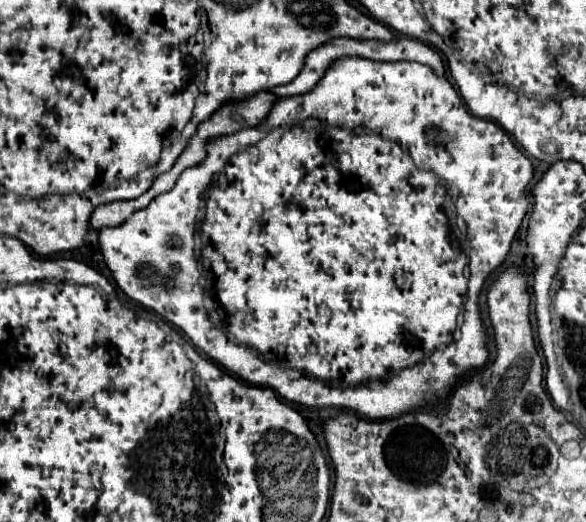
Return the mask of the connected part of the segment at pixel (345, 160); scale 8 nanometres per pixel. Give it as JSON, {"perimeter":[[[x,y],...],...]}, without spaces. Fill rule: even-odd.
{"perimeter":[[[352,56],[352,58],[340,58],[340,60],[334,62],[334,66],[328,68],[328,72],[324,74],[324,78],[318,82],[318,86],[316,86],[310,94],[290,96],[290,98],[278,98],[276,104],[274,104],[274,108],[272,108],[272,112],[270,112],[268,118],[262,122],[262,126],[256,126],[256,128],[244,128],[244,130],[240,130],[240,132],[236,132],[236,134],[216,138],[216,140],[210,142],[208,150],[210,150],[210,152],[208,152],[208,158],[202,162],[202,166],[198,164],[196,168],[184,170],[184,172],[180,174],[178,182],[176,182],[176,186],[174,186],[170,192],[156,196],[156,198],[154,198],[144,210],[134,212],[124,224],[114,226],[114,228],[102,228],[102,230],[100,230],[100,250],[102,250],[102,254],[104,254],[104,262],[106,262],[108,268],[112,270],[112,276],[114,276],[116,284],[120,286],[122,292],[126,292],[126,296],[130,296],[132,300],[144,304],[146,308],[154,310],[156,314],[164,316],[168,322],[172,322],[174,326],[178,326],[184,334],[188,334],[188,338],[192,340],[192,344],[194,344],[198,350],[206,352],[212,360],[216,360],[216,362],[218,362],[220,366],[224,366],[228,372],[236,374],[239,379],[252,383],[252,385],[274,388],[274,392],[278,392],[282,398],[286,398],[286,400],[290,400],[290,402],[300,402],[300,404],[304,404],[304,406],[338,406],[338,408],[354,410],[354,412],[358,412],[360,416],[370,418],[370,420],[396,418],[396,416],[400,416],[400,414],[404,414],[404,412],[408,412],[408,410],[416,410],[416,408],[420,408],[420,406],[424,406],[424,404],[432,404],[434,400],[444,398],[444,396],[448,394],[448,390],[456,384],[456,380],[458,380],[460,376],[464,376],[468,370],[482,368],[482,366],[488,362],[486,332],[484,332],[484,326],[482,326],[482,316],[480,316],[480,308],[478,308],[478,296],[480,296],[480,290],[482,290],[484,280],[488,278],[488,274],[504,262],[504,258],[506,258],[506,254],[508,254],[508,250],[510,250],[510,244],[512,244],[512,240],[514,240],[514,236],[516,236],[516,232],[518,232],[518,228],[520,228],[520,224],[522,224],[522,220],[524,220],[524,216],[526,216],[526,212],[528,212],[528,204],[530,204],[530,202],[528,202],[528,184],[530,184],[530,180],[532,180],[532,176],[534,176],[534,166],[532,166],[530,158],[528,158],[528,156],[526,156],[526,154],[524,154],[524,152],[522,152],[522,150],[510,140],[510,136],[508,136],[501,126],[496,124],[496,122],[492,122],[492,120],[488,120],[488,118],[476,118],[474,114],[470,114],[468,106],[460,100],[458,92],[454,90],[454,86],[452,86],[446,78],[436,76],[428,66],[424,66],[424,64],[416,64],[416,62],[372,62],[372,60],[356,58],[356,56]],[[356,128],[370,128],[370,132],[368,132],[368,134],[356,134],[356,132],[354,132]],[[268,198],[274,198],[274,246],[260,244],[260,234],[266,234]],[[200,228],[202,228],[202,252],[200,252],[200,258],[202,258],[202,270],[204,270],[204,272],[210,272],[210,276],[212,276],[212,296],[220,302],[220,306],[222,306],[224,312],[228,314],[228,328],[226,328],[226,330],[228,330],[228,332],[230,332],[240,344],[238,344],[238,342],[230,342],[228,332],[220,330],[220,328],[218,328],[214,322],[210,322],[210,318],[208,318],[208,310],[206,310],[206,306],[204,306],[204,290],[202,290],[200,284],[198,284],[200,268],[198,268],[198,254],[196,254],[198,246],[196,246],[196,244],[198,244],[198,240],[200,240]],[[460,311],[462,313],[462,318],[464,318],[464,324],[462,324],[462,338],[450,342],[450,340],[452,340],[452,332],[454,332],[454,328],[456,328],[456,318],[458,318]],[[254,350],[258,350],[266,360],[274,360],[274,362],[278,362],[280,366],[274,366],[272,362],[266,362],[264,358],[258,358],[258,354],[254,354]],[[432,350],[434,350],[434,356],[430,356],[430,358],[418,362],[418,360],[424,356],[424,352],[432,352]],[[392,370],[402,370],[402,372],[400,372],[398,376],[384,378],[384,376],[388,376]]]}

